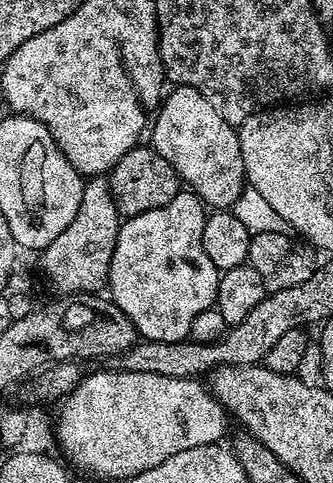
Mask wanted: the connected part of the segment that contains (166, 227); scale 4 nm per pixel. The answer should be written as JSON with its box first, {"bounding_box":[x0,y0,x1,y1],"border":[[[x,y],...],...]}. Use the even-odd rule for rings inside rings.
{"bounding_box":[109,191,221,343],"border":[[[181,191],[165,207],[128,217],[120,224],[109,297],[129,315],[140,338],[161,343],[188,340],[193,319],[215,305],[221,270],[205,255],[201,243],[204,220],[203,202],[192,192]]]}

